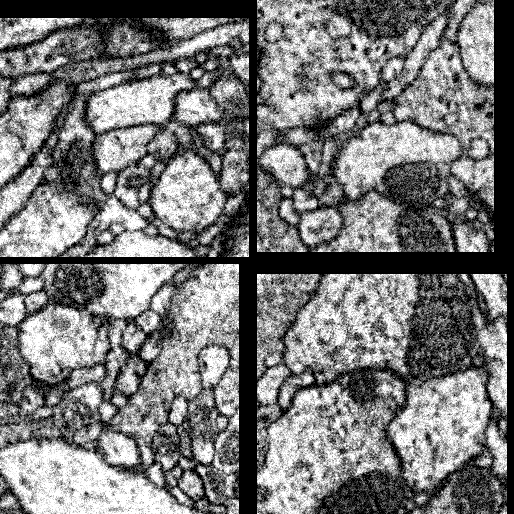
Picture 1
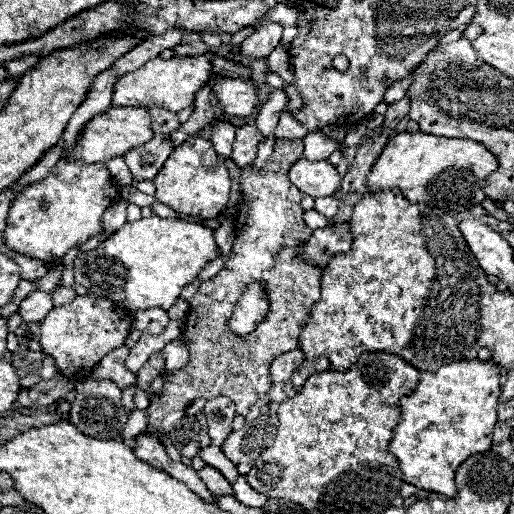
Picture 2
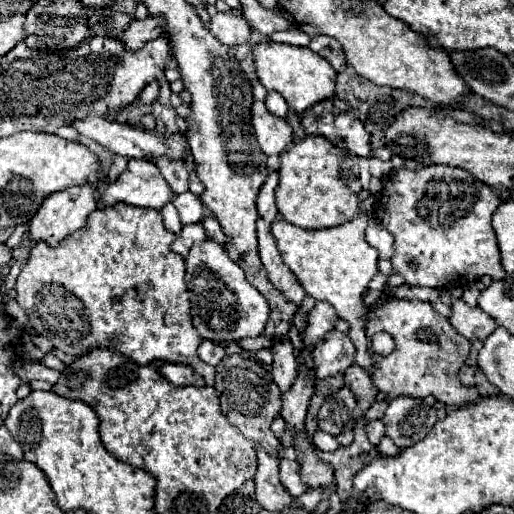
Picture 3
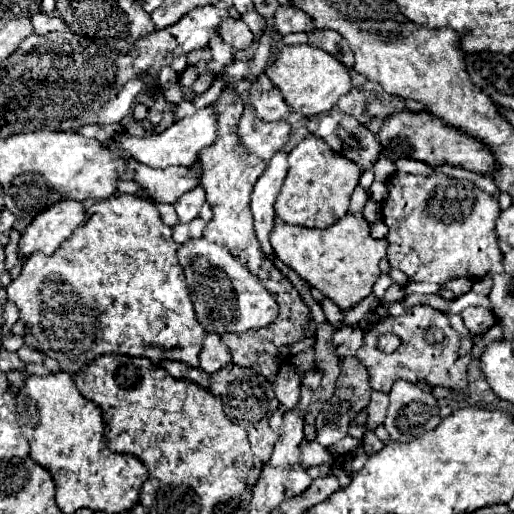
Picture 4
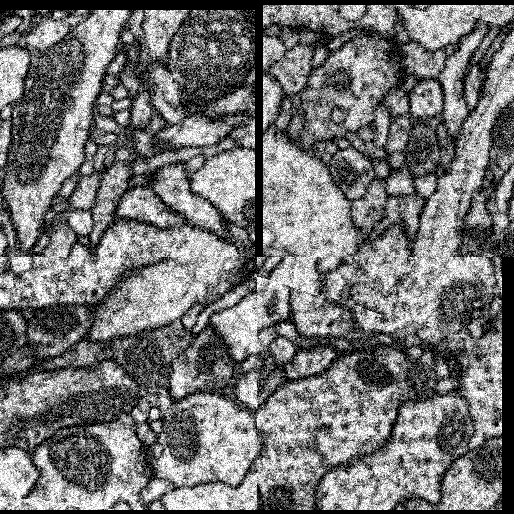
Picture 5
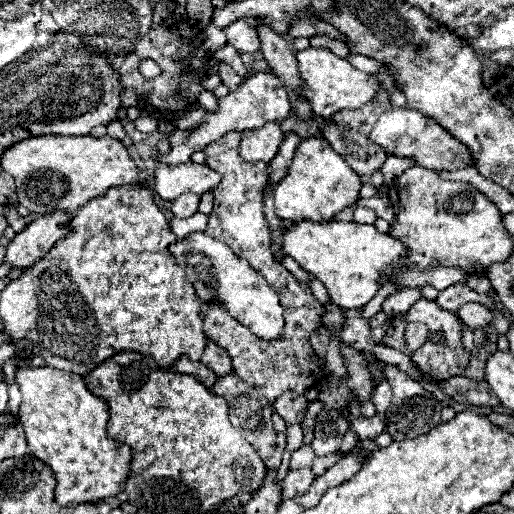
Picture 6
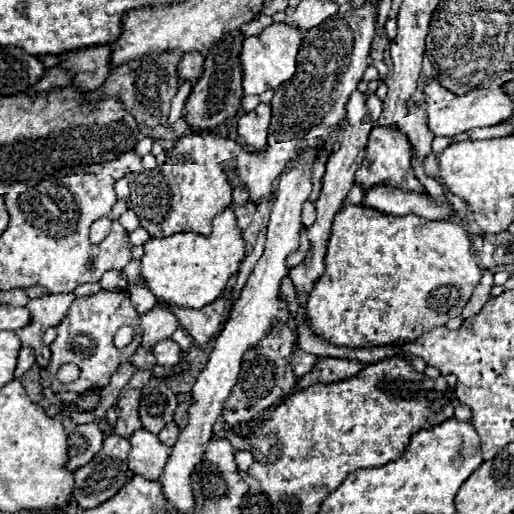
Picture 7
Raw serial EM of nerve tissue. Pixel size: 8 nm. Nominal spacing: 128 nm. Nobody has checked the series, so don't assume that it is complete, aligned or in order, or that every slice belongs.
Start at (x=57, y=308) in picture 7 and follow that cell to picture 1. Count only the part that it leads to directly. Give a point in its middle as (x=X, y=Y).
(x=11, y=311)

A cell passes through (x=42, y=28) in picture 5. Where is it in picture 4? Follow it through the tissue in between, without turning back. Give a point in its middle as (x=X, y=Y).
(x=234, y=31)

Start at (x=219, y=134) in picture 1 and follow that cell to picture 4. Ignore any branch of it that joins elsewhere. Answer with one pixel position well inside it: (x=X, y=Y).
(x=266, y=190)

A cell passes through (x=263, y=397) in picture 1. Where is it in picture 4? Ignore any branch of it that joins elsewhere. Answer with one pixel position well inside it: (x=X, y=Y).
(x=215, y=355)

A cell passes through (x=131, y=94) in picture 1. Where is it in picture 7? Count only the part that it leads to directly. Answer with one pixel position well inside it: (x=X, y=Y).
(x=266, y=60)

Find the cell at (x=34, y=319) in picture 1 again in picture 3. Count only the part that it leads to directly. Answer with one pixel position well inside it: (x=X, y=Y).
(x=416, y=368)

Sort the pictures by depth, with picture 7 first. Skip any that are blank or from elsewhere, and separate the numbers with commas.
7, 5, 3, 4, 6, 2, 1

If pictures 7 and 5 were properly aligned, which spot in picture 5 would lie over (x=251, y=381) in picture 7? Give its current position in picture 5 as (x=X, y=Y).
(x=513, y=122)

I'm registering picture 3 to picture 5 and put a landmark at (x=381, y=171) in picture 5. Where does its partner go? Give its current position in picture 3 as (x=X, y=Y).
(x=379, y=426)

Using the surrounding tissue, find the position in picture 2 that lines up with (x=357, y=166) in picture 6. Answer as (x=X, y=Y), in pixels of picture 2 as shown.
(x=156, y=166)

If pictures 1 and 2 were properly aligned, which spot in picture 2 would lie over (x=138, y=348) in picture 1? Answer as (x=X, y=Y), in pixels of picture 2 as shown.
(x=157, y=342)

